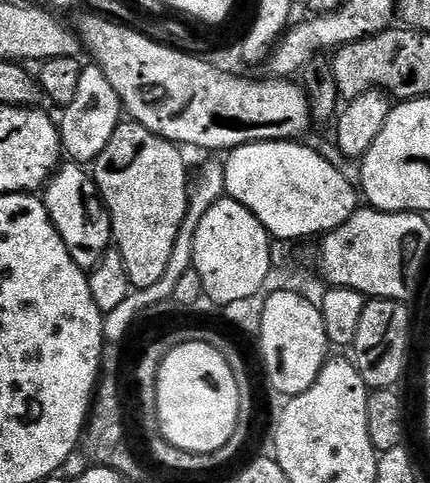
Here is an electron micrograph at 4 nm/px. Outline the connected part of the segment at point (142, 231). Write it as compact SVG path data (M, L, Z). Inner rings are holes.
M122 123L111 135L111 143L92 162L91 176L110 215L112 244L122 256L134 290L159 283L163 271L167 271L175 239L179 239L191 192L191 173L185 170L181 153L172 141L147 131L147 127Z

